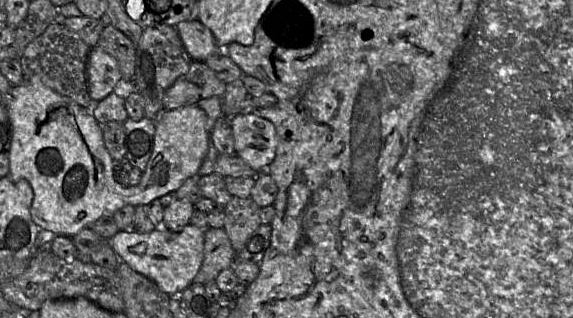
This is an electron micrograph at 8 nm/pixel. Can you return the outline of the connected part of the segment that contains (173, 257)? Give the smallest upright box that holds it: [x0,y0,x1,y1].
[109,224,204,297]

